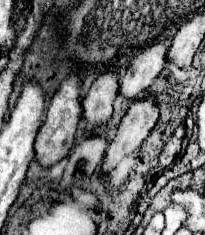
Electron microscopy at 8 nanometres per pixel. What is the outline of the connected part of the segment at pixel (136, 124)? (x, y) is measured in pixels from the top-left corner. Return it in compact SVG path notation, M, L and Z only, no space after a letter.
M152 96L134 102L128 108L126 116L122 118L116 136L106 150L106 156L102 160L102 172L110 174L122 158L140 148L142 142L148 138L150 130L154 128L156 120L158 120L158 108Z

